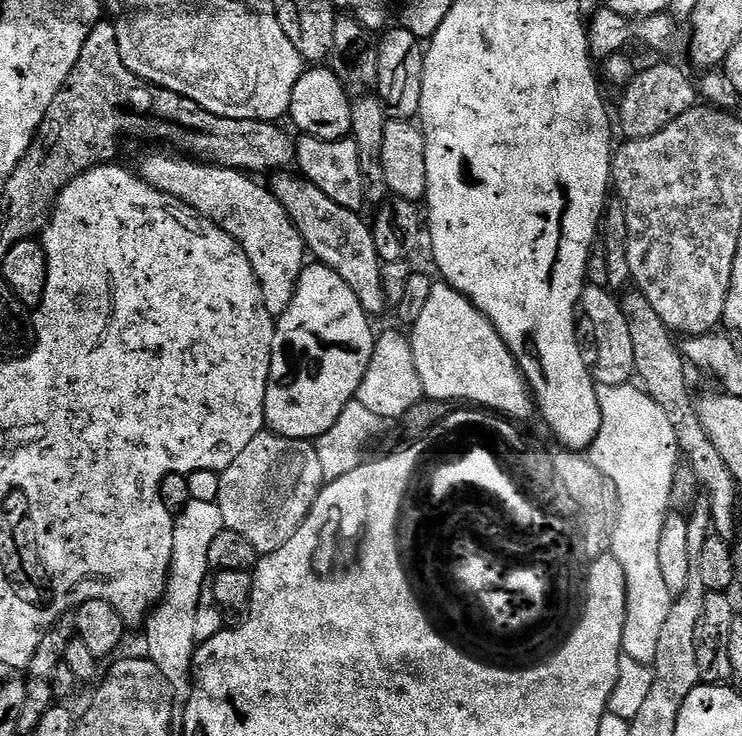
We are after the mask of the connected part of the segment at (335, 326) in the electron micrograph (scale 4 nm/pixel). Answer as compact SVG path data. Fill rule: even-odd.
M319 262L309 263L298 278L290 306L276 320L270 378L266 386L266 402L262 406L263 423L277 436L291 440L315 441L316 437L326 434L326 430L338 422L338 414L356 399L366 366L370 366L374 346L378 343L378 336L372 333L372 324L362 310L362 302L354 298L354 290L350 290L334 270Z

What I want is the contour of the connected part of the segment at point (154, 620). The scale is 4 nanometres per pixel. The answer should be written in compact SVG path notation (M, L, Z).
M194 499L189 500L178 513L175 522L174 554L168 571L168 585L164 587L164 594L159 604L153 607L142 631L144 640L148 643L147 659L152 660L158 670L162 670L166 682L170 682L173 701L183 706L188 703L192 693L192 659L198 647L194 624L203 588L210 580L210 545L225 526L222 522L222 510L216 502L198 502Z

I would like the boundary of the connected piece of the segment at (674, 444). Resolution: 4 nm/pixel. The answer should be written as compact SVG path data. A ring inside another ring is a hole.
M629 382L599 386L596 393L602 426L586 455L618 490L620 513L614 526L610 555L622 562L622 574L626 574L626 626L622 634L622 652L634 658L634 662L652 666L656 663L658 641L674 603L658 566L658 542L662 539L662 526L670 511L671 487L675 470L682 463L682 453L678 438L674 438L674 426L670 426L658 402L654 402L643 387Z

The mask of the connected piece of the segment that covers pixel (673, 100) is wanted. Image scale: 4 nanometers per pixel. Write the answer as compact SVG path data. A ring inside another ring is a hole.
M652 64L649 68L642 67L635 73L635 76L628 84L622 88L624 97L620 100L620 120L618 116L618 132L624 140L637 140L638 138L650 138L650 134L658 134L674 118L682 118L686 110L697 107L698 104L698 84L691 80L682 69L676 64Z

